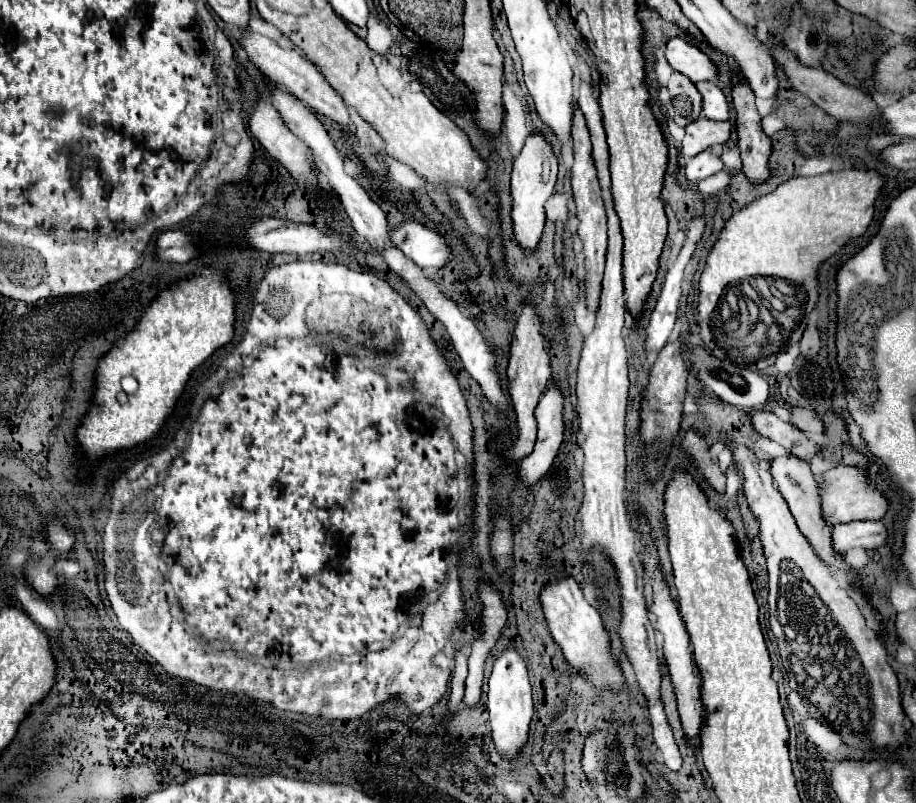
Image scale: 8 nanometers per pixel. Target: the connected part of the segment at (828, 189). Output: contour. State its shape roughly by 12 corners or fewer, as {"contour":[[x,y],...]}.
{"contour":[[797,177],[733,213],[699,279],[777,277],[809,317],[819,263],[865,233],[883,177]]}

